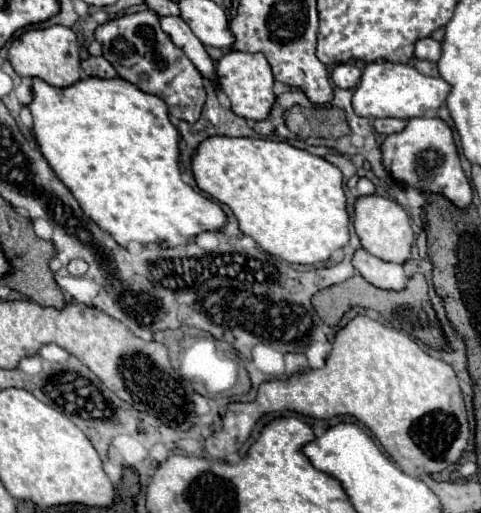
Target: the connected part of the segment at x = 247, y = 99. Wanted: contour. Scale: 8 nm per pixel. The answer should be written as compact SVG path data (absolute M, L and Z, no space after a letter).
M230 51L226 53L218 65L218 83L222 87L222 91L228 95L230 103L232 103L232 111L244 119L252 119L252 121L264 121L270 115L270 109L276 101L274 95L274 77L272 77L272 69L270 63L266 61L266 57L262 53L242 53L242 51Z

